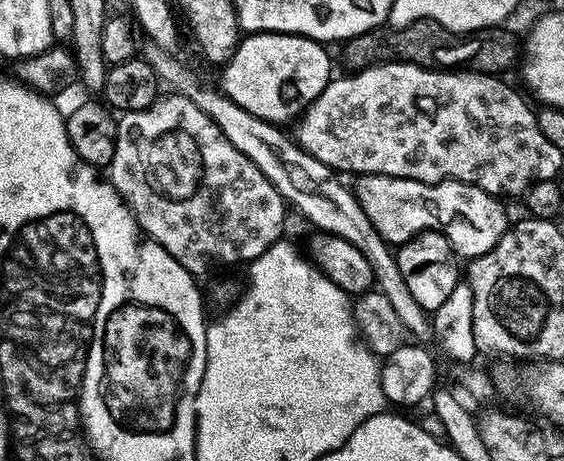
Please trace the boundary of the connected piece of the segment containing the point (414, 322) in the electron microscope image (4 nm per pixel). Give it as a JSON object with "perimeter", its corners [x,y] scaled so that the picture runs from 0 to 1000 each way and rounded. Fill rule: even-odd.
{"perimeter":[[[271,108],[268,117],[261,121],[261,132],[275,150],[277,169],[296,187],[300,180],[305,187],[300,191],[310,204],[328,206],[337,219],[344,219],[344,228],[351,228],[351,236],[358,236],[358,245],[371,249],[387,271],[387,280],[394,280],[394,289],[408,310],[431,336],[443,341],[443,349],[450,349],[457,367],[465,367],[479,401],[486,401],[486,410],[493,410],[493,419],[504,430],[505,443],[523,451],[548,486],[555,484],[562,503],[598,510],[633,536],[642,557],[656,566],[665,620],[681,638],[684,653],[699,662],[699,679],[706,679],[706,696],[713,696],[718,720],[729,733],[732,727],[738,733],[732,738],[738,740],[761,733],[766,727],[761,677],[752,675],[748,662],[741,662],[741,653],[734,653],[734,642],[727,638],[727,627],[713,603],[713,590],[706,586],[706,566],[697,538],[683,527],[679,514],[651,475],[626,416],[615,403],[610,408],[599,390],[589,388],[596,386],[589,364],[571,358],[571,349],[564,349],[539,325],[520,295],[516,302],[514,295],[502,293],[496,286],[502,282],[491,269],[447,252],[388,195],[367,197],[346,158],[337,148],[324,145],[307,117],[278,108]]]}

